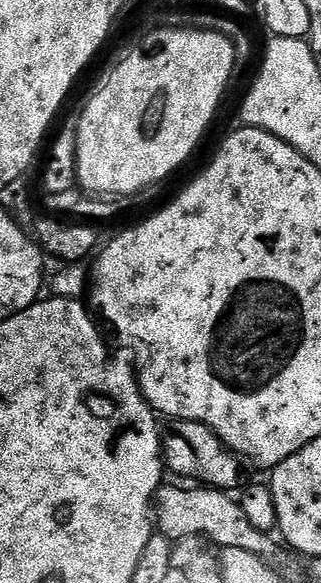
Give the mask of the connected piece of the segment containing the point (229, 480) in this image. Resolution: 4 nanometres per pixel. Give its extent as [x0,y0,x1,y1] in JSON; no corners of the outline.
[161,419,242,493]

